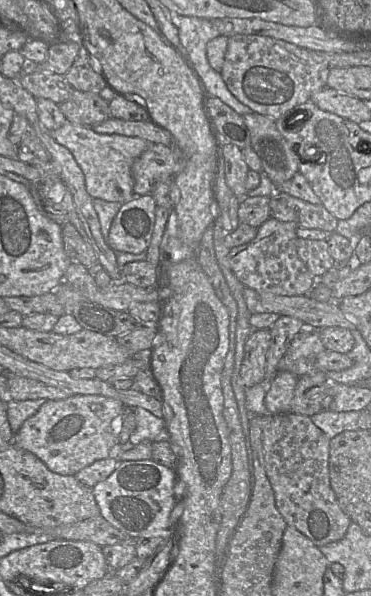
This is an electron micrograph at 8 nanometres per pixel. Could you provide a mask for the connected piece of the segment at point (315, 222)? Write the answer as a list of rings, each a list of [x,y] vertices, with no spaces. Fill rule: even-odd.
[[[276,186],[270,200],[270,218],[282,222],[294,222],[299,228],[319,229],[327,233],[335,232],[338,223],[338,219],[327,211],[322,204],[311,204],[295,198],[278,191]]]

